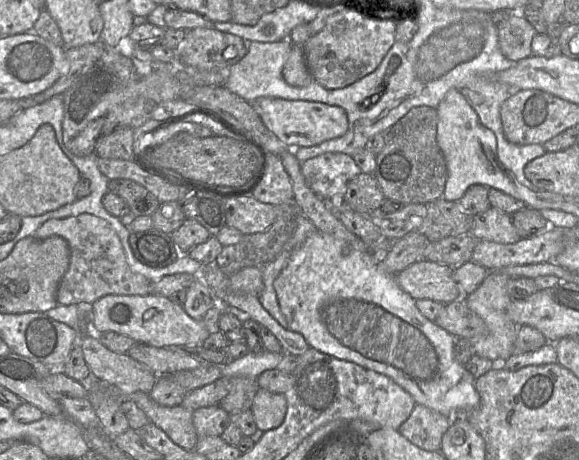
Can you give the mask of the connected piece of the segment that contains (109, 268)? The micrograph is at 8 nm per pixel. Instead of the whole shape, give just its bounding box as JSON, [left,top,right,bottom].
[32,213,151,304]

